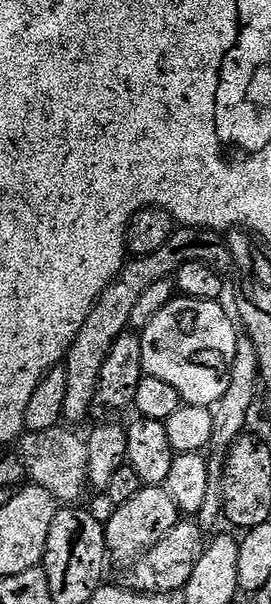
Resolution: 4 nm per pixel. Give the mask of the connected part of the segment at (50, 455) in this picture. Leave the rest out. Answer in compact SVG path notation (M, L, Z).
M63 428L50 431L25 433L18 442L18 453L24 465L25 475L35 485L46 488L60 504L76 504L83 496L88 483L88 448L83 437L71 434Z

